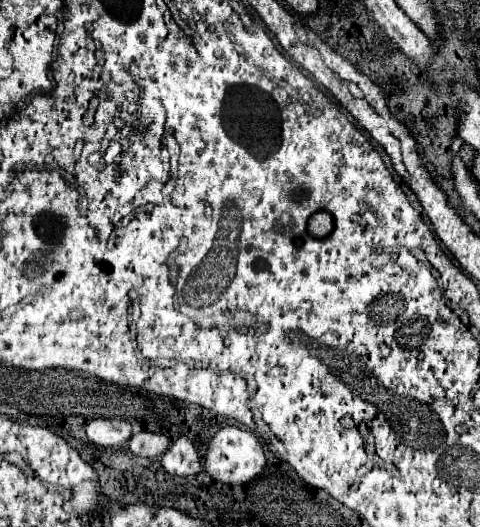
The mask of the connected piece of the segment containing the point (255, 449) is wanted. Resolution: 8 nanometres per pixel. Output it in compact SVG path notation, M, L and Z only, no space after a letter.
M228 425L228 427L222 427L208 441L208 449L206 449L206 457L204 457L204 471L220 483L246 485L262 473L264 465L266 465L266 455L264 455L262 443L260 443L258 435L250 429L244 429L238 425Z

